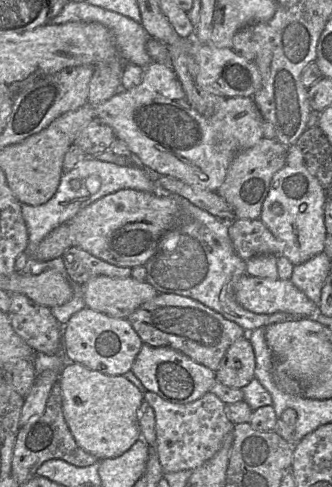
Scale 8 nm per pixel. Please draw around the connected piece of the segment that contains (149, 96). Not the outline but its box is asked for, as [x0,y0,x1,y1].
[95,61,265,192]

